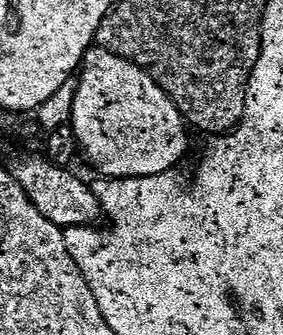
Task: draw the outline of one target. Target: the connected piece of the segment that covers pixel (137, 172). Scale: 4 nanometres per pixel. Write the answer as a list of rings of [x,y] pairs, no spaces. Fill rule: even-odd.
[[[93,47],[80,65],[78,80],[80,86],[78,95],[74,95],[70,128],[76,136],[82,157],[100,172],[101,178],[153,177],[175,170],[175,165],[188,153],[190,129],[178,107],[168,98],[166,91],[162,91],[162,87],[150,79],[148,73],[110,51]]]

